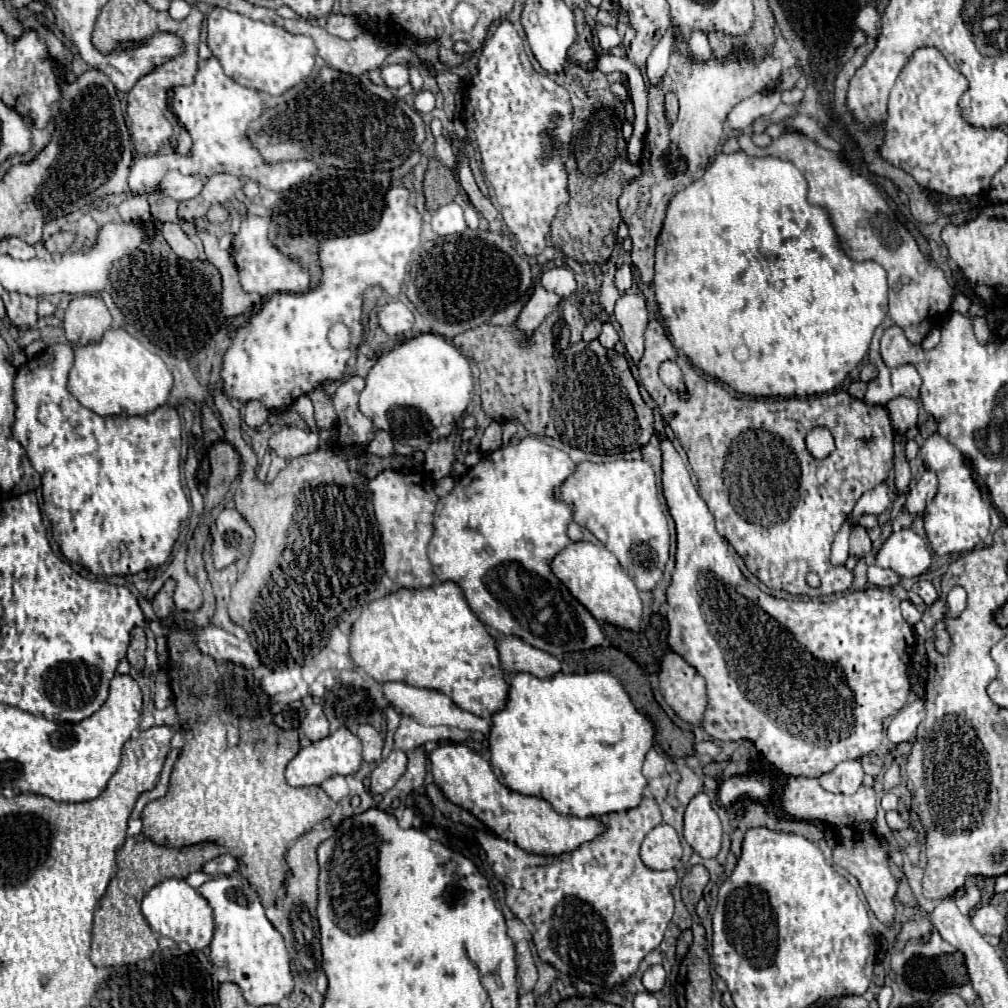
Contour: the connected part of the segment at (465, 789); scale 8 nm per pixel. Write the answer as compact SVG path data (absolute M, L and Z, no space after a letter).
M440 744L430 754L434 782L440 786L444 796L474 814L484 826L496 832L500 838L514 842L524 852L540 856L560 856L580 848L586 842L596 840L606 832L606 824L598 818L572 818L558 814L546 800L534 796L522 796L508 790L498 782L488 762L484 762L474 750L466 746L444 746Z

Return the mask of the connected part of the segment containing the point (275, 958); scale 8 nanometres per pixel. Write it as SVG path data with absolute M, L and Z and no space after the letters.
M240 874L212 878L198 892L214 912L214 938L210 942L210 960L216 968L228 970L228 980L242 988L244 998L254 1006L278 1004L294 988L290 958L280 932L270 924L258 894Z

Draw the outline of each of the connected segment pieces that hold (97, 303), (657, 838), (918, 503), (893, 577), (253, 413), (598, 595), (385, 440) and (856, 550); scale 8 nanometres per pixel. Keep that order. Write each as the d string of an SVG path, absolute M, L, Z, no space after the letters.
M78 296L66 308L64 330L70 344L86 346L98 342L110 324L112 316L98 296Z
M658 824L644 838L640 858L650 870L672 870L682 858L682 846L676 830L668 824Z
M926 470L922 474L922 478L918 480L918 484L914 488L910 488L910 494L906 498L904 508L908 512L922 514L924 508L926 508L926 504L930 504L934 500L936 492L938 492L938 476L936 476L936 472Z
M868 566L868 580L874 586L882 586L882 588L892 588L900 582L900 576L894 570L884 570L880 566Z
M248 402L246 404L246 416L248 418L244 418L244 420L250 428L260 428L268 418L268 408L262 406L260 402Z
M586 540L572 542L552 560L554 574L564 582L570 594L586 606L586 610L600 622L622 626L626 630L638 632L642 624L642 600L634 580L620 566L618 558L610 554L604 546L594 546Z
M374 430L374 438L364 446L364 450L374 456L392 456L392 438L384 430Z
M862 526L852 528L852 534L850 534L850 556L860 560L860 558L864 558L870 552L870 548L872 546L870 546L868 532Z

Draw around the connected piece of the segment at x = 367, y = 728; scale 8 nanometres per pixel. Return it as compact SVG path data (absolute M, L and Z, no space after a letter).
M362 724L362 726L358 728L356 736L362 740L362 746L364 746L364 762L368 762L368 764L380 762L384 738L376 732L376 728L370 726L370 724Z

